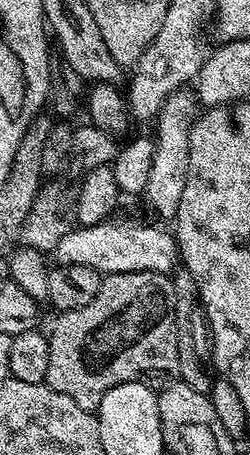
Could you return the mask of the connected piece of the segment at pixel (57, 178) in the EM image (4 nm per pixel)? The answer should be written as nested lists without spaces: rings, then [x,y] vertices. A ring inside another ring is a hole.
[[[90,125],[75,127],[71,159],[65,169],[52,175],[40,186],[37,197],[29,209],[29,217],[19,230],[18,242],[24,247],[32,247],[44,253],[54,252],[57,241],[65,237],[65,233],[74,231],[79,218],[77,217],[77,193],[81,189],[81,181],[93,169],[106,167],[115,159],[117,143],[112,136],[106,135],[101,129]]]

